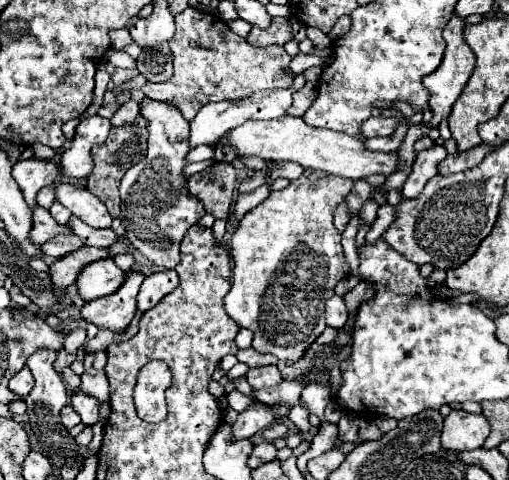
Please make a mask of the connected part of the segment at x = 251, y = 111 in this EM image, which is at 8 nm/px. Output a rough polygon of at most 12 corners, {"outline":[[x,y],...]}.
{"outline":[[259,91],[245,99],[205,105],[191,121],[191,147],[215,145],[249,119],[279,119],[293,93]]}

